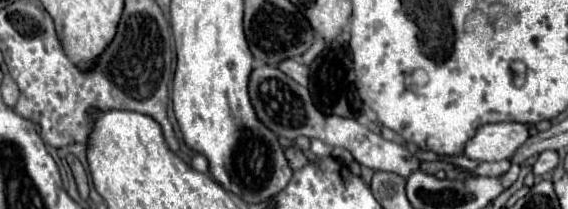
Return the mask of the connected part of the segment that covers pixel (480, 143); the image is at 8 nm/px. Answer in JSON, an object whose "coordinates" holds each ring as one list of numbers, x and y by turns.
{"coordinates":[[488,123,478,127,466,143,464,155,474,161,508,159,528,137,528,129,522,123]]}

